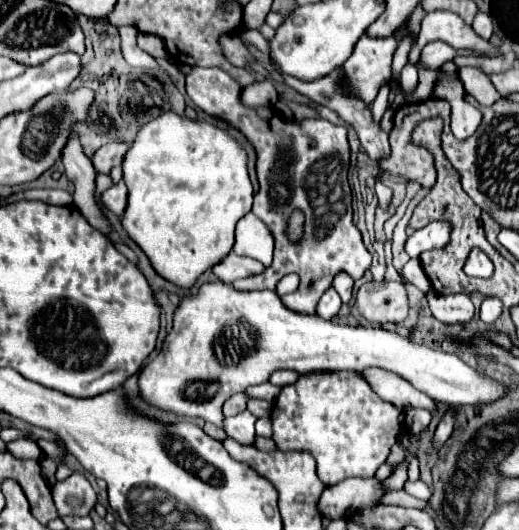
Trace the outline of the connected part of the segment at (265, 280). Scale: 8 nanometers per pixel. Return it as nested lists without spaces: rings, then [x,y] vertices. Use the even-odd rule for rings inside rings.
[[[193,67],[187,75],[187,95],[201,111],[211,117],[223,119],[231,127],[241,131],[257,153],[255,169],[259,191],[255,193],[253,213],[261,221],[265,221],[267,229],[275,237],[275,259],[273,265],[267,267],[261,275],[236,280],[233,287],[237,291],[276,291],[276,285],[283,275],[297,273],[303,283],[295,293],[287,295],[287,309],[293,309],[295,313],[315,313],[317,299],[327,287],[331,287],[331,279],[335,277],[335,273],[345,271],[353,279],[359,279],[371,265],[371,253],[365,249],[361,233],[353,225],[351,189],[347,183],[347,133],[327,119],[317,117],[305,119],[301,123],[287,123],[279,115],[275,115],[275,111],[269,111],[269,107],[243,107],[239,101],[241,85],[231,79],[229,73],[217,67]],[[293,209],[301,209],[305,215],[309,215],[309,229],[305,231],[303,243],[297,245],[289,243],[289,239],[285,237],[285,219]]]

